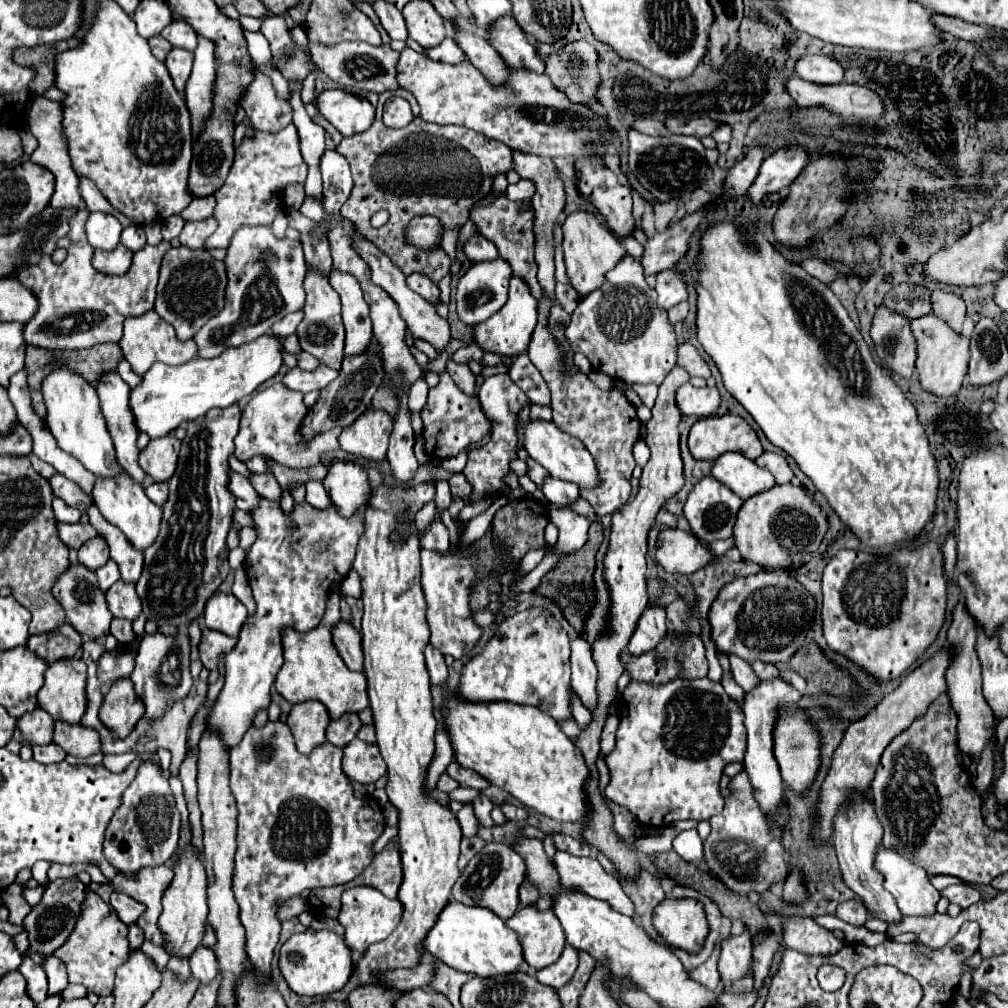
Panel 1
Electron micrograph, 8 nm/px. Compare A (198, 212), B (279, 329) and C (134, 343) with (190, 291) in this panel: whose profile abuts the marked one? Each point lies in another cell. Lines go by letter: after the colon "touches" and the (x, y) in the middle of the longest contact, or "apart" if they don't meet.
A: apart
B: apart
C: touches (171, 326)

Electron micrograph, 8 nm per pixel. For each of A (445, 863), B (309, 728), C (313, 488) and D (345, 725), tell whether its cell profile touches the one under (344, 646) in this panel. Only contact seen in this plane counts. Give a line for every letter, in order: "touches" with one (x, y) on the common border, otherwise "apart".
A: touches (362, 652)
B: apart
C: apart
D: apart

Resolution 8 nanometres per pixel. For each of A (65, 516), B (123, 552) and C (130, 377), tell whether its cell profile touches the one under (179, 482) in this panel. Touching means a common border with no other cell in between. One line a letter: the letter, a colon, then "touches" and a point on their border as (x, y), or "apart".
A: apart
B: touches (142, 567)
C: apart

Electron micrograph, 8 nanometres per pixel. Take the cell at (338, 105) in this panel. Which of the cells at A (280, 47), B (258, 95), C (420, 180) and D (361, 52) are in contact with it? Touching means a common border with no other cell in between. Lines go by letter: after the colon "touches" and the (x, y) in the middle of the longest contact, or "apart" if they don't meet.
A: apart
B: apart
C: touches (366, 128)
D: touches (348, 89)

